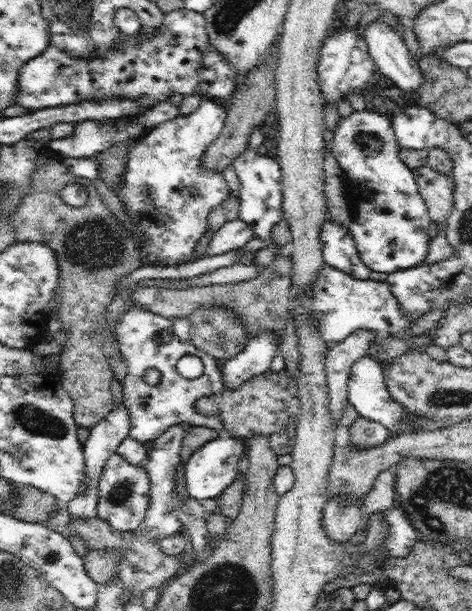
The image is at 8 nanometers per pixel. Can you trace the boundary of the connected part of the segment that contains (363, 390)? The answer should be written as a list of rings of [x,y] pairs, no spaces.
[[[364,355],[358,361],[354,361],[348,378],[347,398],[359,415],[385,425],[393,434],[400,431],[400,428],[398,428],[400,425],[410,421],[410,416],[406,414],[406,408],[400,402],[396,402],[396,399],[388,392],[384,382],[383,368],[373,357]]]

